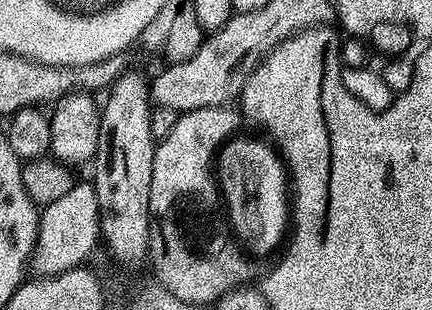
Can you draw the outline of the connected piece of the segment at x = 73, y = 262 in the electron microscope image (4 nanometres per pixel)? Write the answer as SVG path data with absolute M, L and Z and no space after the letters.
M78 182L62 198L43 205L38 238L30 261L31 271L41 277L57 276L66 270L79 268L87 261L84 259L95 250L96 244L98 248L101 240L100 207L95 183Z

